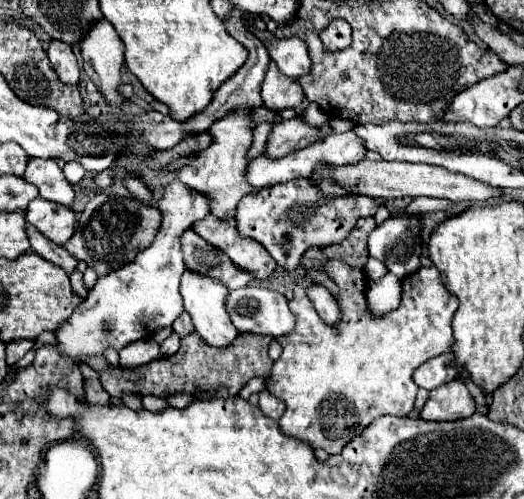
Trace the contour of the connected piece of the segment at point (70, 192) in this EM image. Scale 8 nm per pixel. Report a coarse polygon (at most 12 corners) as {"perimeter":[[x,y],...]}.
{"perimeter":[[30,159],[24,179],[66,207],[76,193],[52,159]]}

